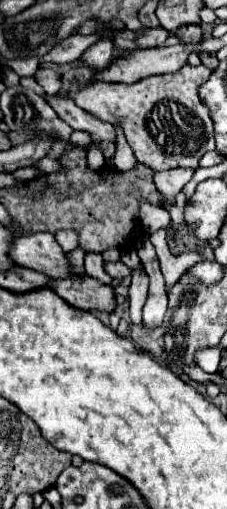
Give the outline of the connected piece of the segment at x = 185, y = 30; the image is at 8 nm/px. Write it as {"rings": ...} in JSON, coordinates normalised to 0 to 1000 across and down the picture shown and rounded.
{"rings":[[[806,49],[771,61],[771,69],[815,84],[877,84],[894,81],[894,65],[885,65],[885,53],[877,49]]]}

